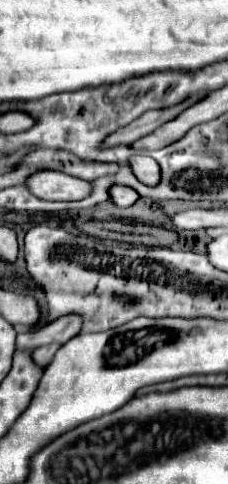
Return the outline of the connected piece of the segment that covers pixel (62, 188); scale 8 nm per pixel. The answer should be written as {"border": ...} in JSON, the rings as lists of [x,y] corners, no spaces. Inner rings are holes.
{"border":[[[54,170],[30,174],[24,186],[42,200],[82,200],[90,194],[90,182]]]}

